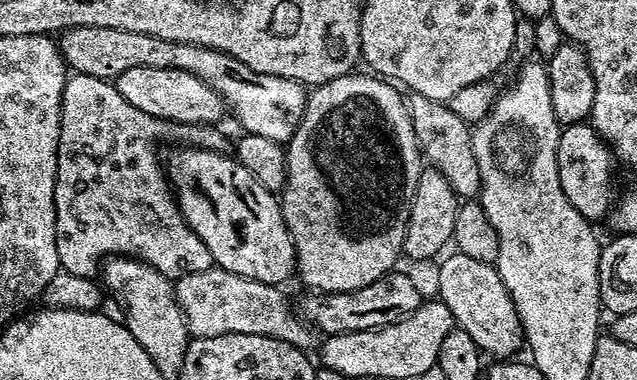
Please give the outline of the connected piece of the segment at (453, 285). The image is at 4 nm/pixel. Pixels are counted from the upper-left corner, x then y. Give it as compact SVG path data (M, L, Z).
M458 251L448 252L439 263L437 297L445 303L445 307L449 307L449 311L453 311L456 326L467 332L479 350L486 356L488 353L491 359L514 358L518 354L515 352L525 345L523 324L498 269Z

